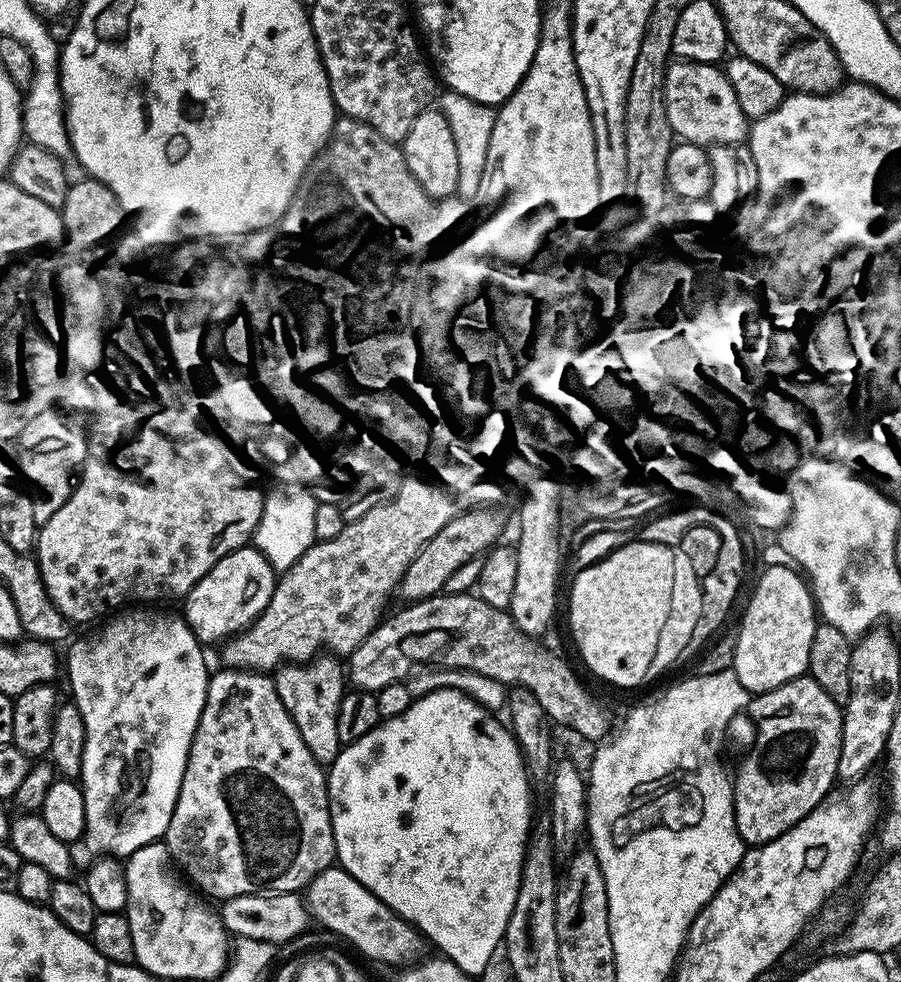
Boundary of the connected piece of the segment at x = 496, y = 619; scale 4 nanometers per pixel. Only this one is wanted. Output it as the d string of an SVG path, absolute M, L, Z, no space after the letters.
M449 592L409 603L401 612L390 616L381 619L371 634L347 657L346 680L353 689L376 693L382 690L382 686L403 681L415 669L412 668L415 664L435 666L440 670L477 672L486 678L494 678L502 685L517 684L527 689L541 704L544 715L553 725L561 724L564 728L573 728L578 735L585 736L591 742L603 741L609 735L607 710L580 685L580 680L572 673L571 666L562 657L555 656L550 649L543 648L539 639L520 632L505 609L490 606L490 602L475 594Z

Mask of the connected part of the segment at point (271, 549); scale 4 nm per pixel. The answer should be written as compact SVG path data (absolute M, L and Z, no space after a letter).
M299 482L280 484L277 488L268 488L260 521L254 533L254 546L272 564L273 569L283 570L294 566L302 554L316 540L314 534L314 510L317 500L308 493Z

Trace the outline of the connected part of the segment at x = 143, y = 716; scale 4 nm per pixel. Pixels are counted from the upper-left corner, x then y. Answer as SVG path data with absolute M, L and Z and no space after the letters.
M136 606L131 610L117 611L115 614L109 615L99 626L96 626L101 626L101 628L93 627L88 630L93 630L93 632L78 637L76 641L73 639L67 645L67 647L69 646L68 684L72 687L73 696L71 696L71 699L74 701L76 709L82 714L82 722L84 723L84 745L82 746L82 762L80 763L78 783L84 789L86 826L84 827L83 837L71 845L72 862L76 866L80 866L80 864L81 866L87 866L97 858L127 858L134 854L134 850L138 850L147 844L155 844L163 837L165 830L170 826L174 806L178 802L178 790L186 770L188 751L200 721L202 706L206 702L210 667L208 668L207 662L204 661L205 649L190 630L190 626L184 620L183 615L167 616L164 612L147 612L144 608L147 607Z

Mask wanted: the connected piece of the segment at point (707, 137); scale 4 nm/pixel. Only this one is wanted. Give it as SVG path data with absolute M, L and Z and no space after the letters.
M673 59L664 75L664 97L666 118L670 118L672 131L681 141L705 146L742 144L747 141L750 121L742 106L738 106L734 86L730 86L727 71L723 67Z

